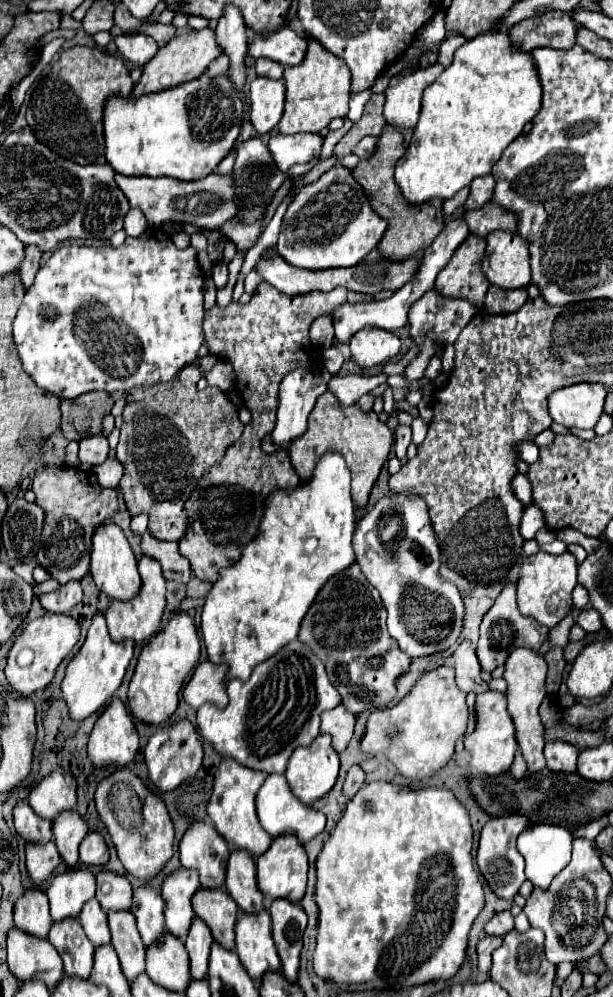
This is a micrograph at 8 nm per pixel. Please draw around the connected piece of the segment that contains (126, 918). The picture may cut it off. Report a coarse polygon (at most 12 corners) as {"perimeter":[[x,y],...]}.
{"perimeter":[[108,913],[112,945],[122,973],[144,971],[144,951],[134,915]]}

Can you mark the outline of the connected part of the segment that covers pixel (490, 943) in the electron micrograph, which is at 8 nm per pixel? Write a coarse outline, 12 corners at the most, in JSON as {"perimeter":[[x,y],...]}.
{"perimeter":[[502,937],[478,941],[478,969],[490,971],[492,953],[502,945]]}

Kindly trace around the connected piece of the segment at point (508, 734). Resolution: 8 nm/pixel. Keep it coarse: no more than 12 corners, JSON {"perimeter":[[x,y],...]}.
{"perimeter":[[476,695],[464,737],[478,775],[506,773],[518,749],[506,695]]}

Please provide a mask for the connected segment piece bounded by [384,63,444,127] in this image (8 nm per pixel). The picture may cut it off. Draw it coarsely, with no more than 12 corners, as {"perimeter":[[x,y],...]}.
{"perimeter":[[418,69],[384,91],[384,117],[394,127],[416,127],[422,91],[444,71]]}

